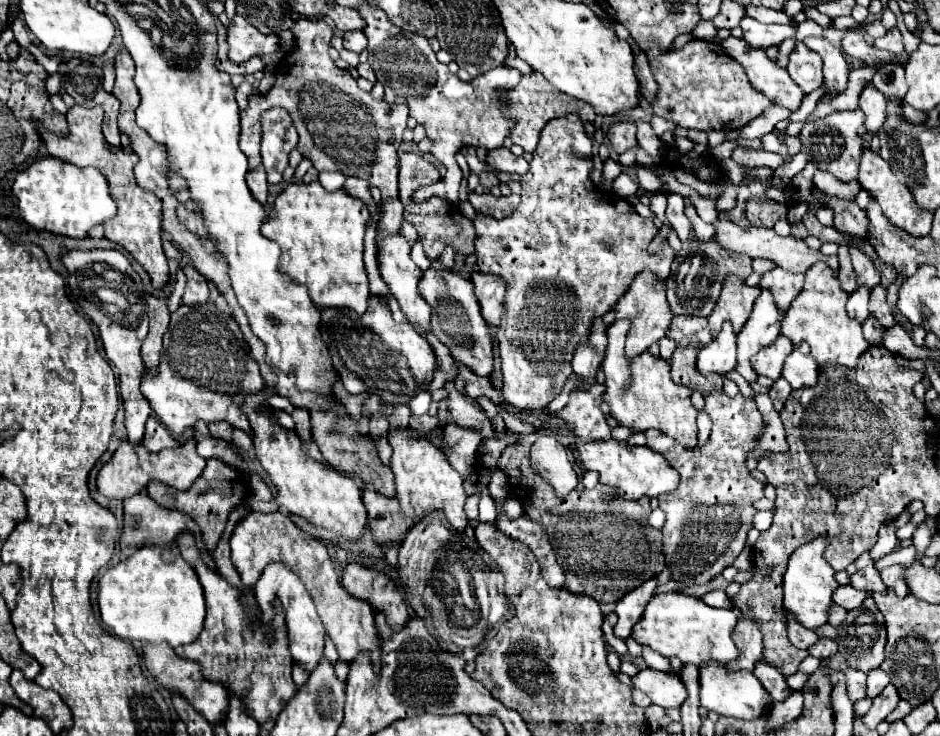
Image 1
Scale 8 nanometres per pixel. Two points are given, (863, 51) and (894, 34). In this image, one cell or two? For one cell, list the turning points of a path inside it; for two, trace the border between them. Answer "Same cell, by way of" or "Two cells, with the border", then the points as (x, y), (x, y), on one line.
Two cells, with the border (872, 41), (873, 45), (875, 46), (875, 49), (887, 50), (888, 52), (894, 54), (901, 54), (903, 53), (903, 51), (905, 51)

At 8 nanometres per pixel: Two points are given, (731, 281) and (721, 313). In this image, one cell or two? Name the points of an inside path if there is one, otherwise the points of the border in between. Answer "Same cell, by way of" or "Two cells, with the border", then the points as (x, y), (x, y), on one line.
Same cell, by way of (729, 298)

